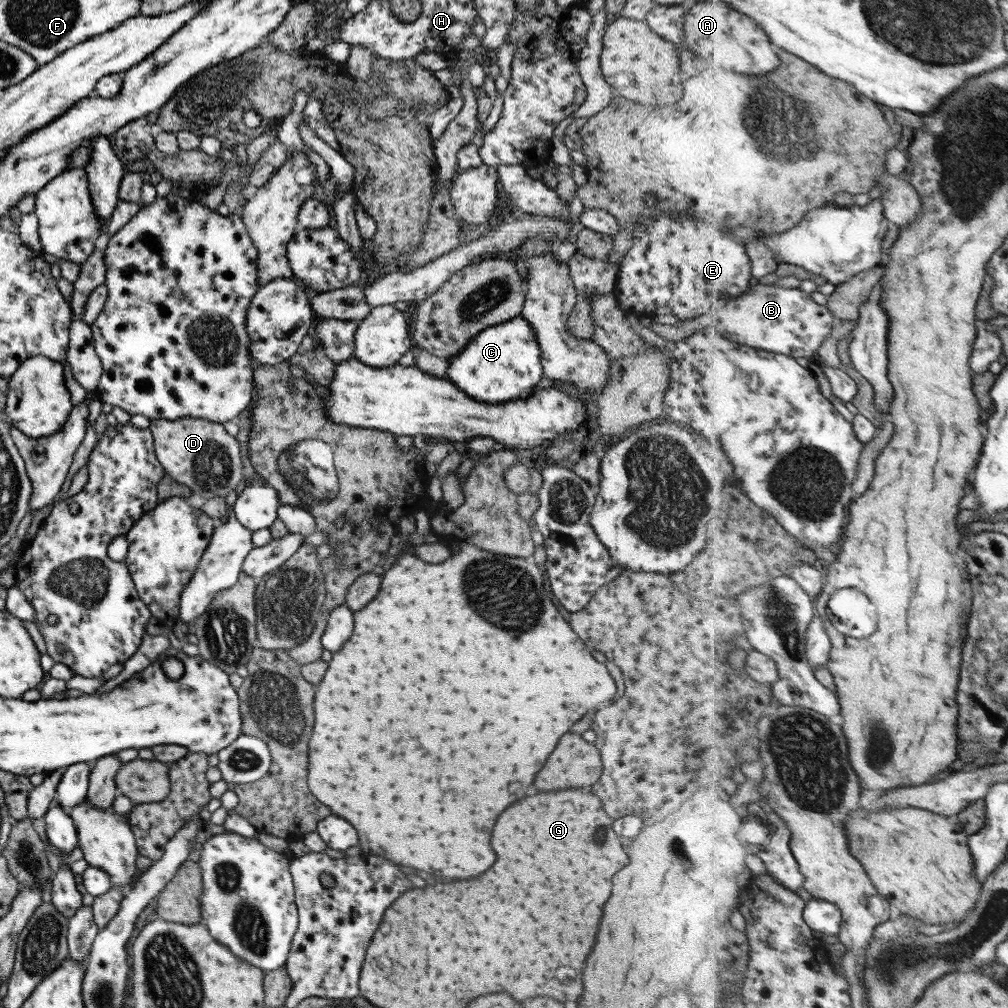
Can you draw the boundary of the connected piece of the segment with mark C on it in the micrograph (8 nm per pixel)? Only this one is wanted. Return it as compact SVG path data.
M521 316L495 325L480 332L460 353L448 359L450 373L446 378L462 389L462 392L465 392L471 399L486 402L486 404L498 404L498 402L516 400L516 398L525 399L533 392L532 388L544 377L539 344L536 342L530 323Z

